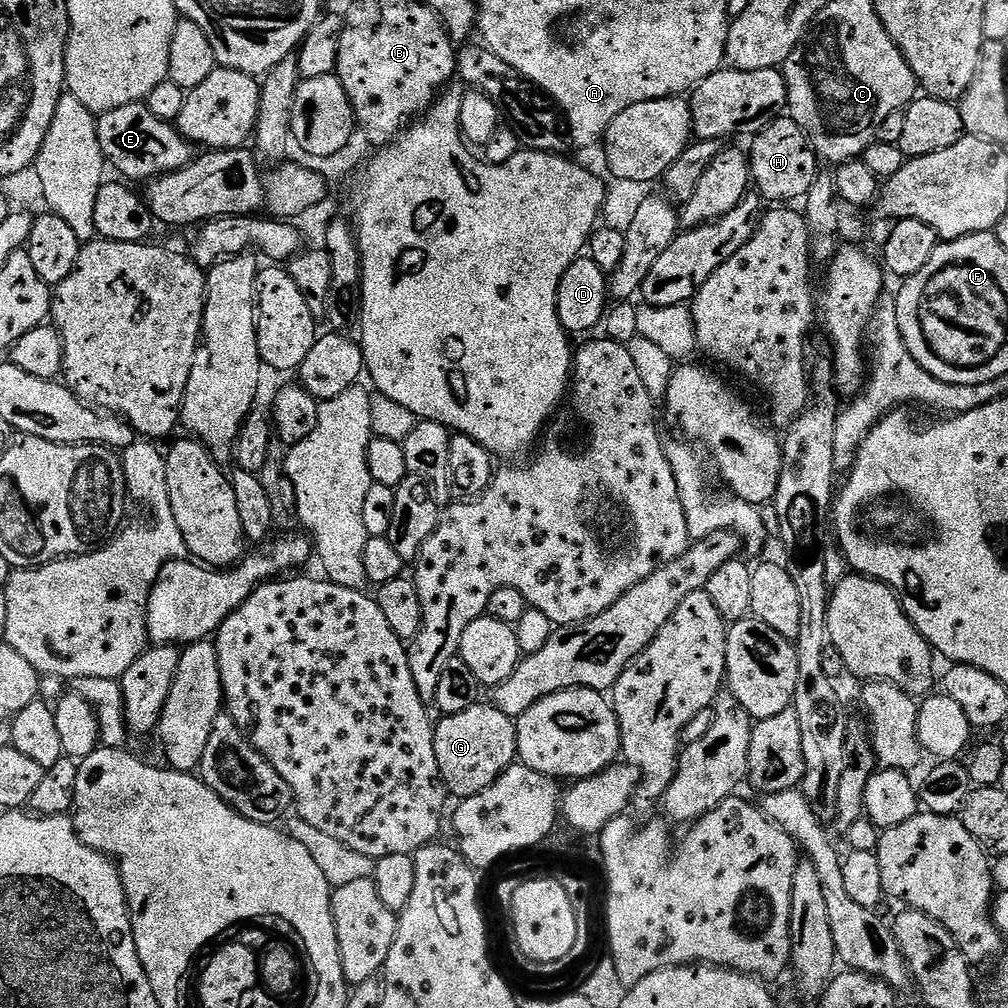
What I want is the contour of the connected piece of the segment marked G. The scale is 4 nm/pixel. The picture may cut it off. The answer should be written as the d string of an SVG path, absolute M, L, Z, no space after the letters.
M477 702L469 709L449 716L441 715L434 724L434 754L438 758L438 770L444 780L444 786L453 797L473 796L486 786L490 786L517 759L516 755L516 720L502 714L490 702Z

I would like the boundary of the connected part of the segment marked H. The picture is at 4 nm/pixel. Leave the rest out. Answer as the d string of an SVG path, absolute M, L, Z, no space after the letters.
M791 118L773 120L762 131L755 133L750 143L752 143L752 152L750 151L751 183L765 201L792 202L788 200L796 199L799 201L813 191L812 183L816 180L818 157L811 144L808 143L806 134Z

